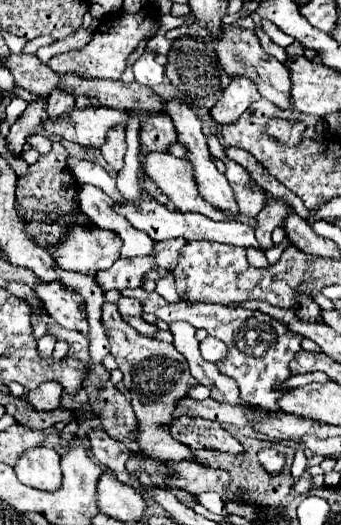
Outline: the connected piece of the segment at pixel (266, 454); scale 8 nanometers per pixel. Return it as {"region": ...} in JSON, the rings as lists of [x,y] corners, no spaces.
{"region":[[[274,448],[260,450],[258,460],[264,466],[264,470],[268,470],[268,474],[280,474],[280,468],[284,468],[284,464],[286,464],[286,456],[276,452]]]}

